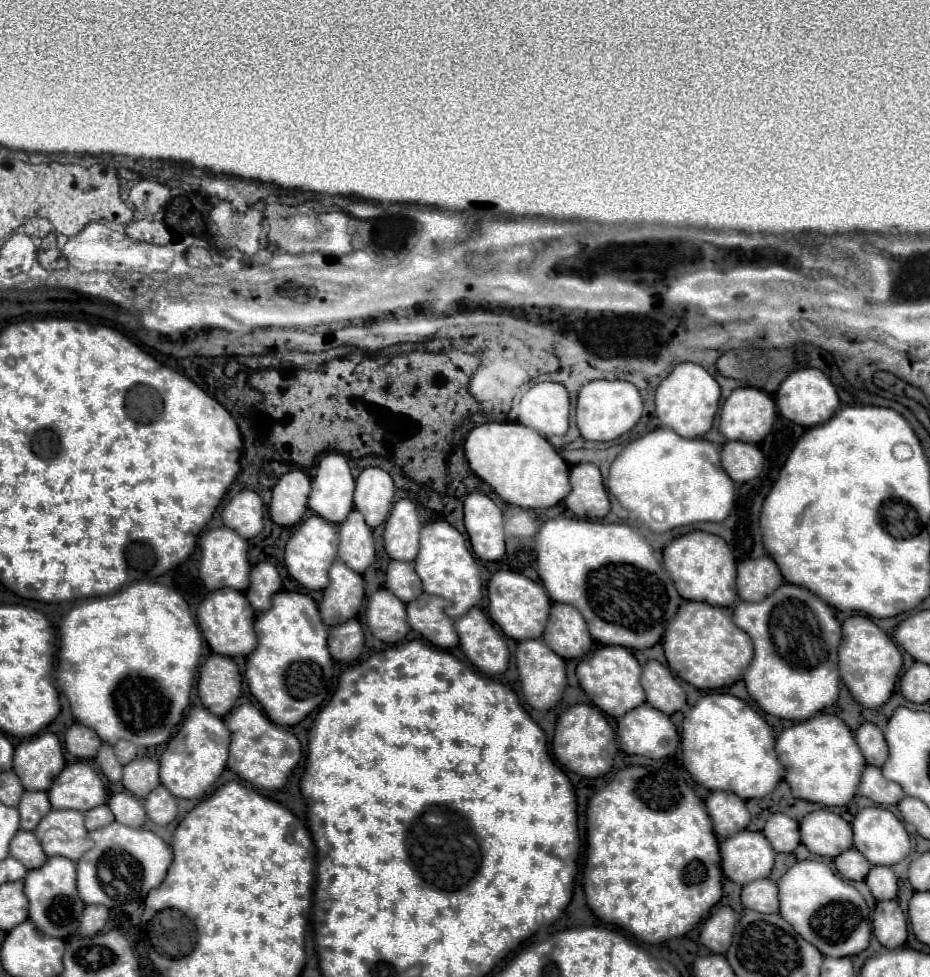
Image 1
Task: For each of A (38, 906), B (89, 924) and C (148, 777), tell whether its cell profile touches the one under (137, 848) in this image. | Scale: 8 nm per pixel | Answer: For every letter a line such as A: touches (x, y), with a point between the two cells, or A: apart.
A: touches (76, 885)
B: touches (100, 904)
C: apart

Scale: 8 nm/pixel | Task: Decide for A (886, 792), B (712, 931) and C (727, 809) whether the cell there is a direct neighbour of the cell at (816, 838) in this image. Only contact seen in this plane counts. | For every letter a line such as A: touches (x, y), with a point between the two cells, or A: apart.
A: apart
B: apart
C: apart

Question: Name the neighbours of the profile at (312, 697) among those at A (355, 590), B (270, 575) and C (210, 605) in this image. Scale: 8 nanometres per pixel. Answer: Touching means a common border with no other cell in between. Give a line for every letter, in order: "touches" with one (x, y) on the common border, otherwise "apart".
A: touches (320, 615)
B: touches (270, 601)
C: touches (255, 635)

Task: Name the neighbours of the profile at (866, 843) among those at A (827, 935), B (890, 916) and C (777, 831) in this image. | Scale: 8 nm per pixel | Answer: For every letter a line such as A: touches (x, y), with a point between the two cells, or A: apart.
A: apart
B: apart
C: apart

